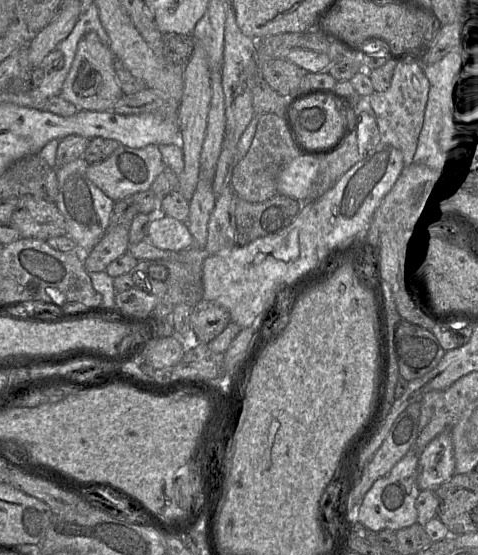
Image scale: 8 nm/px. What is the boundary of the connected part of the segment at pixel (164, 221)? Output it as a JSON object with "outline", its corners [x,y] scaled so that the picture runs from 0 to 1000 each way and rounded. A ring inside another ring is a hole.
{"outline":[[[339,384],[320,391],[305,431],[343,450],[377,452],[404,443],[404,425],[389,400]]]}

